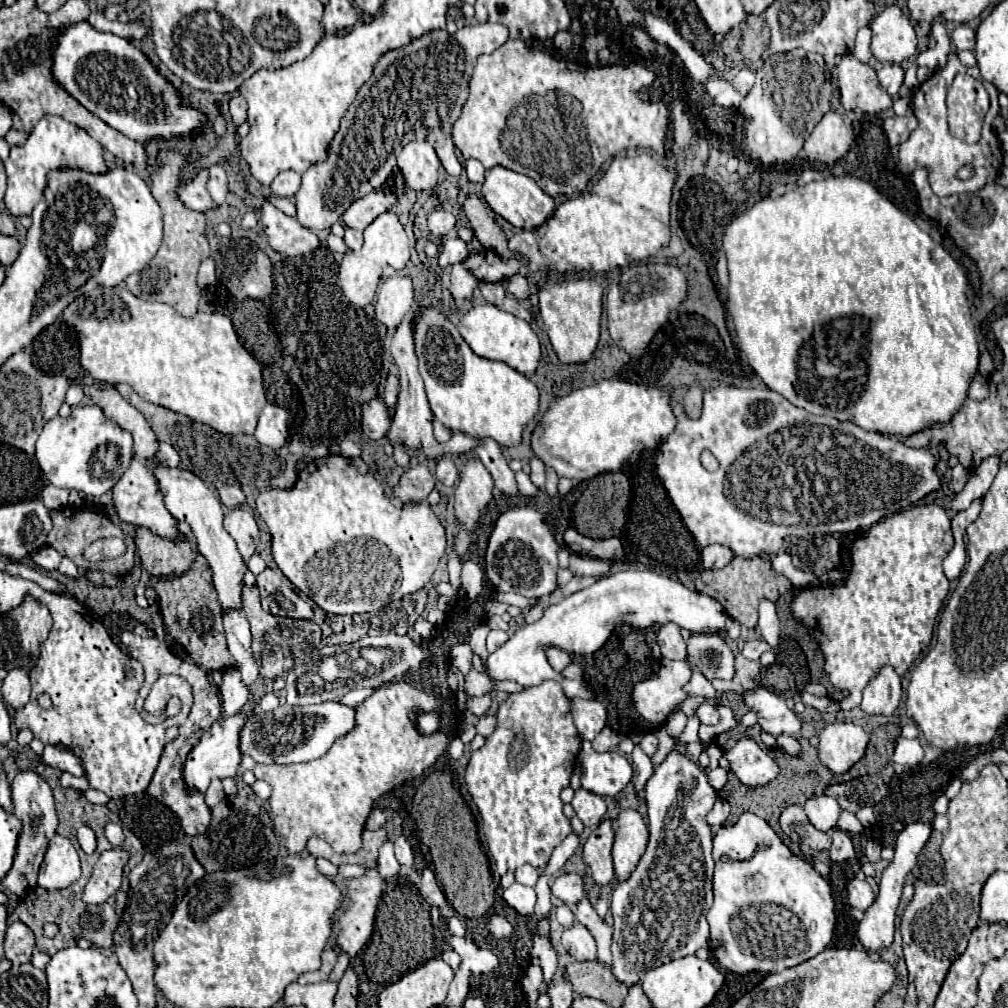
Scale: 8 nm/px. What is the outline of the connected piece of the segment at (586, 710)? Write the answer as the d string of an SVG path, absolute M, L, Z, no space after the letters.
M571 699L573 703L573 719L583 739L593 741L595 735L607 723L607 709L601 701L585 701L585 699Z

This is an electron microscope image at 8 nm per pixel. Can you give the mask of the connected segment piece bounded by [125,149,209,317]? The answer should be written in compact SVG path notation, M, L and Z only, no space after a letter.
M175 149L157 151L153 171L149 173L149 189L163 211L163 243L157 255L151 259L149 269L143 269L139 273L141 279L137 279L135 283L133 279L125 279L125 285L139 299L167 303L179 315L191 317L197 313L197 305L201 301L201 287L197 285L197 269L201 261L209 257L209 243L205 237L207 231L205 215L185 207L183 201L179 199L179 191L185 185L181 177L183 165L185 165L183 151L175 151Z

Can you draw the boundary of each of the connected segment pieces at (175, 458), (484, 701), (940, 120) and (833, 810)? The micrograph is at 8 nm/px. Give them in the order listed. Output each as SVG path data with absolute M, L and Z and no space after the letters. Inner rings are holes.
M159 443L159 453L157 453L155 461L169 465L169 467L175 467L175 465L179 465L179 453L169 443Z
M483 695L483 697L477 697L477 699L469 699L467 709L473 711L475 715L483 715L489 709L489 703L491 703L491 695Z
M955 47L951 49L949 53L949 59L947 63L937 69L931 79L927 79L925 83L919 85L919 89L913 93L911 97L911 103L913 103L913 113L919 121L919 127L911 133L911 137L899 147L899 169L903 173L911 173L913 169L917 167L925 167L929 169L929 183L931 183L931 189L935 195L939 197L949 197L949 195L957 195L957 193L967 193L967 191L979 191L989 179L993 181L999 173L999 167L1001 167L1001 161L999 161L999 147L997 147L997 137L995 137L995 131L991 127L995 115L999 113L999 103L997 103L997 89L995 85L988 81L981 79L981 83L987 89L990 97L989 113L985 115L985 121L983 121L983 133L981 133L981 139L973 145L969 143L963 143L961 139L953 137L949 133L949 127L947 127L947 109L945 109L945 97L947 97L947 87L951 85L953 77L957 73L969 73L969 75L975 75L975 77L981 78L979 69L975 67L963 67L957 59L957 51ZM965 165L971 165L973 167L973 175L971 179L967 181L959 181L955 179L955 173L957 169L965 167Z
M821 795L821 797L811 797L805 803L805 813L815 829L831 831L831 829L835 829L841 809L839 809L839 803L835 797Z

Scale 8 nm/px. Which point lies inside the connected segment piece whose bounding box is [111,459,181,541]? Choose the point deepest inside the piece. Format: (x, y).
(137, 500)

